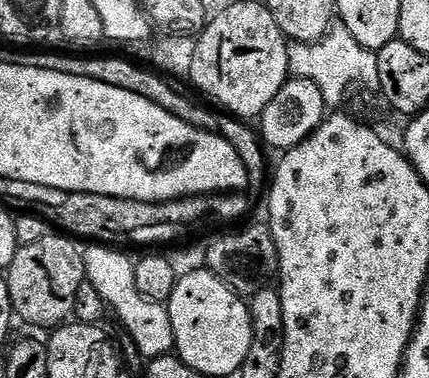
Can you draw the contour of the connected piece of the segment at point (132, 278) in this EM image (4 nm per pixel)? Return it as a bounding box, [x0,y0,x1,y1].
[82,243,175,361]

